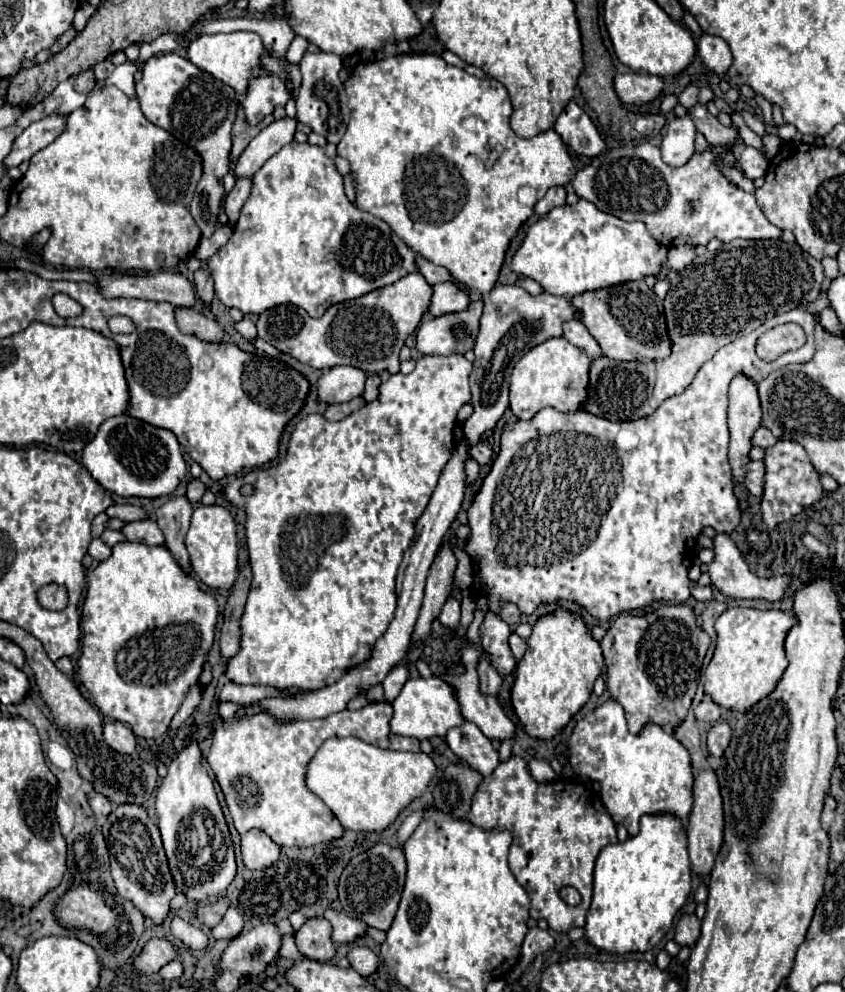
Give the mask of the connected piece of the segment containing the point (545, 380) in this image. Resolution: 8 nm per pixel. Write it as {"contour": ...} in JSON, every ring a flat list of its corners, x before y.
{"contour":[[564,337,548,339,530,349,514,367,510,377,510,411,518,419,532,419,540,409,552,407,556,411,582,411,588,397,588,373,592,359,582,349,576,349]]}

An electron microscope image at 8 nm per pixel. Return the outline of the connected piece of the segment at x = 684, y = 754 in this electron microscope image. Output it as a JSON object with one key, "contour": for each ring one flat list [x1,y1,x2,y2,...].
{"contour":[[614,699,604,701,600,707,592,709,588,715,584,715,582,721,578,721,572,729,572,735,568,739,568,761,576,773,584,773,588,779,598,781,600,785,600,797,606,807,606,811,612,815,616,823,622,823,630,837,638,833,638,821,646,813,674,813,680,819,686,819,692,809,692,765,690,765,690,753,688,749,664,727,656,723,644,725,644,729,638,735,632,735,626,727,624,709]]}

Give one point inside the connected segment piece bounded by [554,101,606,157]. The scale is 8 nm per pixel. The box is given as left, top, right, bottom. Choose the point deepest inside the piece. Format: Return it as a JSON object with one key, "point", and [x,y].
{"point":[577,131]}

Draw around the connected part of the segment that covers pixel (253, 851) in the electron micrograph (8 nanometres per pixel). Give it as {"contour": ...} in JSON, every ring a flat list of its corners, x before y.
{"contour":[[252,829,242,837,242,857,248,869,268,869,280,857,280,847,260,829]]}

